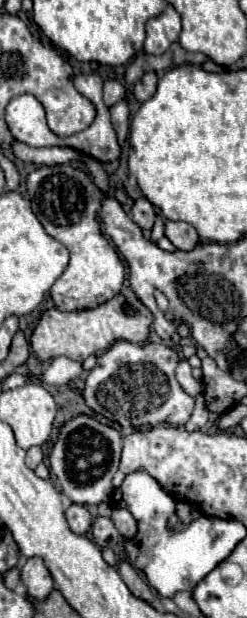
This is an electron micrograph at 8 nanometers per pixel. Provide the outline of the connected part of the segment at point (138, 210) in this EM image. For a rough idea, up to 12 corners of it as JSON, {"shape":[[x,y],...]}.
{"shape":[[145,197],[131,209],[141,229],[149,231],[155,223],[155,209]]}

